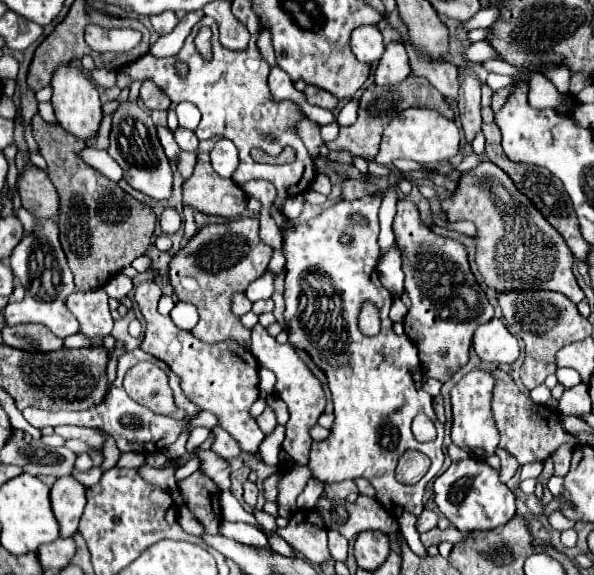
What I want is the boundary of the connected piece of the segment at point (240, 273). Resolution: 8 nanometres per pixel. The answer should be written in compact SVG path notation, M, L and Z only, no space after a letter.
M241 217L231 223L203 225L185 247L181 247L169 261L169 281L181 301L189 301L199 309L199 321L191 335L203 343L221 343L229 337L249 347L251 331L241 325L231 311L231 297L243 293L249 283L259 279L269 265L273 249L259 241L259 221Z

